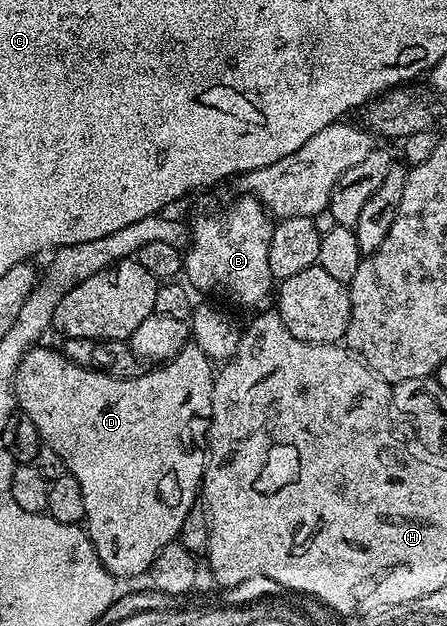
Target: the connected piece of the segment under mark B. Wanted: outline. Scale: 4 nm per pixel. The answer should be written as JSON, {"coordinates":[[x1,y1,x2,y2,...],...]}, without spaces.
{"coordinates":[[242,194,223,216,214,212,211,216,196,217,189,233,190,242,184,249,184,276,187,276,185,279,191,289,199,288,210,296,219,296,234,304,258,304,269,292,271,295,275,279,272,270,268,270,268,246,274,233,274,224,268,209,257,198]]}

